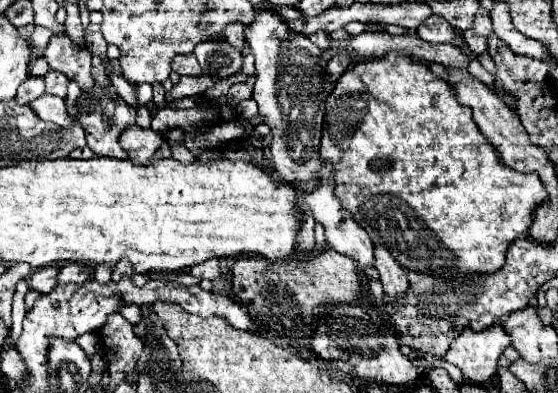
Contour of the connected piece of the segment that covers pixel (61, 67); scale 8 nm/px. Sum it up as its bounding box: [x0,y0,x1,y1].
[43,34,95,90]

